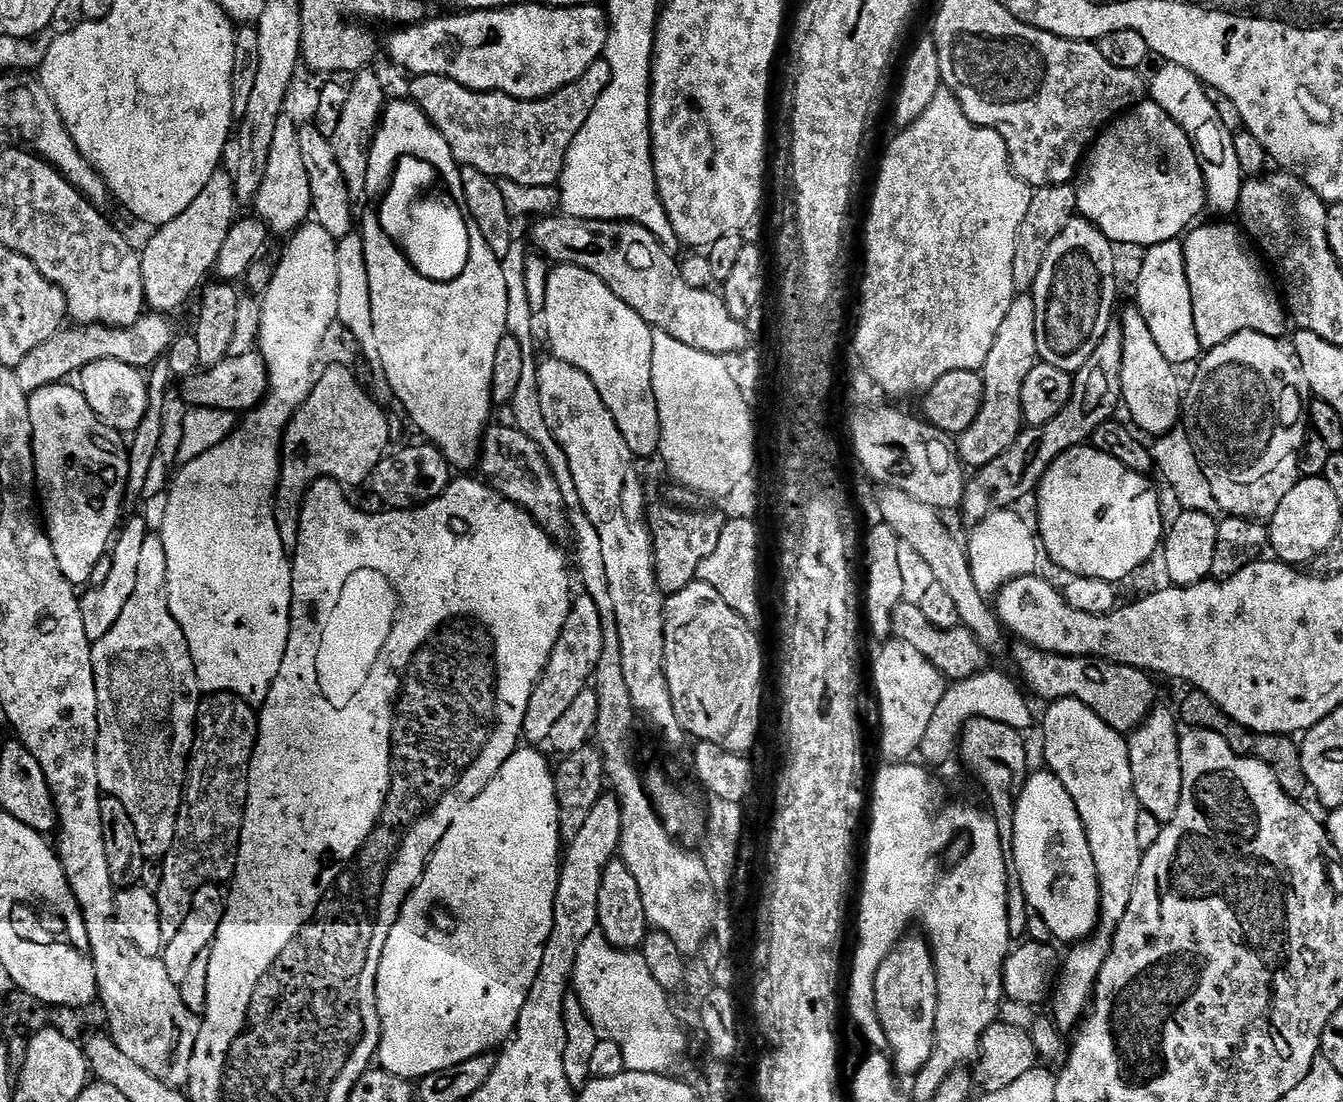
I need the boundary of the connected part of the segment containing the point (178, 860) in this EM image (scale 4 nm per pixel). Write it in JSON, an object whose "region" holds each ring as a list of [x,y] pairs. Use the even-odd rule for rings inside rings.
{"region":[[[177,836],[162,859],[162,886],[155,893],[160,904],[161,934],[165,941],[174,938],[182,926],[185,906],[194,901],[195,892],[209,882],[228,882],[236,874],[236,859],[240,853],[240,839],[236,836]]]}

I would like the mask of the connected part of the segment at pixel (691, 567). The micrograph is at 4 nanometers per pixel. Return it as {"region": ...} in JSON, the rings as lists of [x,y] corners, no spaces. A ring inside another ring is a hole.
{"region":[[[667,502],[647,505],[646,515],[654,546],[656,577],[658,586],[666,594],[677,592],[693,584],[698,574],[698,566],[717,549],[726,516],[720,512],[704,511],[677,508],[676,505]]]}

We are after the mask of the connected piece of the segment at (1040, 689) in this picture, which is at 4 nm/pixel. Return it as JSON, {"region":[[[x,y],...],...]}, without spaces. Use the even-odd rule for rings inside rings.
{"region":[[[1023,642],[1015,646],[1016,662],[1029,686],[1027,689],[1032,689],[1043,702],[1080,701],[1098,714],[1111,729],[1121,734],[1134,732],[1156,706],[1155,679],[1143,669],[1091,656],[1056,655]]]}

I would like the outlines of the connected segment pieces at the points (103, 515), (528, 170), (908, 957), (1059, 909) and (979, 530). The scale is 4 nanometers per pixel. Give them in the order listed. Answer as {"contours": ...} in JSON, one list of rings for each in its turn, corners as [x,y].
{"contours":[[[[56,383],[38,389],[28,396],[28,409],[32,427],[32,462],[38,485],[38,500],[42,505],[43,527],[50,538],[50,546],[54,546],[58,570],[62,570],[63,576],[72,585],[87,585],[100,559],[103,556],[105,559],[121,523],[120,508],[125,507],[129,449],[124,444],[120,445],[121,437],[105,421],[99,420],[94,410],[90,410],[90,402],[86,402],[75,383]]],[[[601,58],[593,62],[582,79],[558,90],[553,96],[547,96],[544,100],[519,100],[501,92],[475,92],[450,78],[426,74],[411,81],[410,99],[424,111],[426,118],[433,128],[440,131],[442,138],[446,138],[450,150],[461,165],[482,170],[482,174],[493,178],[518,182],[522,186],[550,186],[559,185],[566,154],[578,130],[582,130],[586,118],[590,118],[590,110],[594,110],[606,86],[610,86],[611,77],[610,66]]],[[[905,935],[896,943],[896,948],[884,959],[882,966],[878,966],[874,982],[876,1013],[886,1034],[891,1064],[897,1073],[909,1076],[920,1072],[930,1062],[938,1014],[938,978],[932,950],[923,935],[912,935]]],[[[1050,771],[1034,772],[1024,780],[1024,788],[1016,798],[1014,842],[1010,853],[1014,876],[1020,879],[1019,891],[1028,899],[1031,911],[1044,917],[1057,941],[1087,940],[1100,914],[1100,887],[1094,870],[1094,854],[1090,854],[1090,842],[1086,838],[1078,806],[1074,806],[1074,798],[1070,798],[1066,786],[1062,786],[1062,782]]],[[[1005,510],[990,514],[981,524],[975,525],[971,529],[972,537],[966,540],[966,549],[969,565],[972,568],[974,583],[981,594],[987,598],[995,597],[1000,589],[1005,588],[1011,580],[1017,580],[1023,576],[1033,575],[1036,568],[1036,548],[1038,552],[1038,536],[1032,528],[1016,513],[1016,510]]]]}

